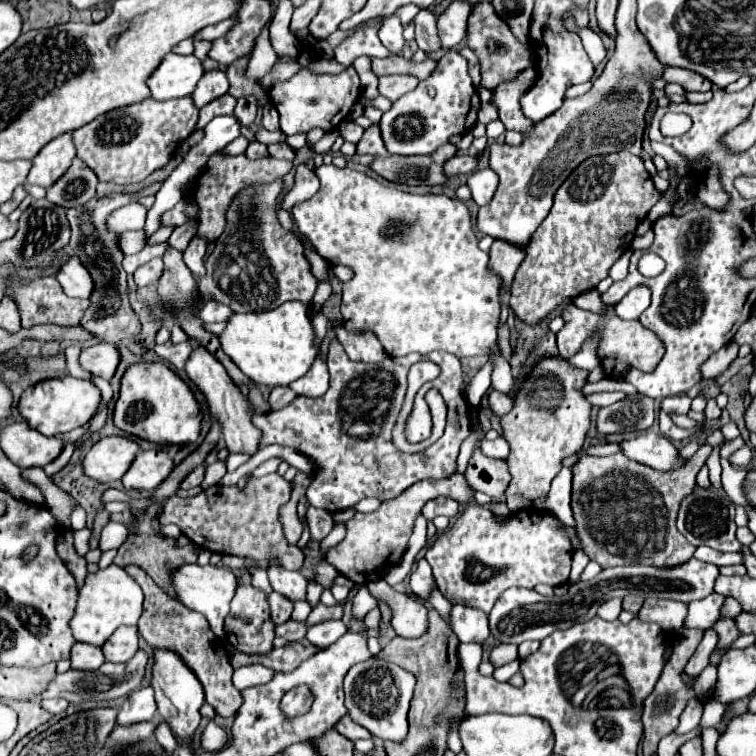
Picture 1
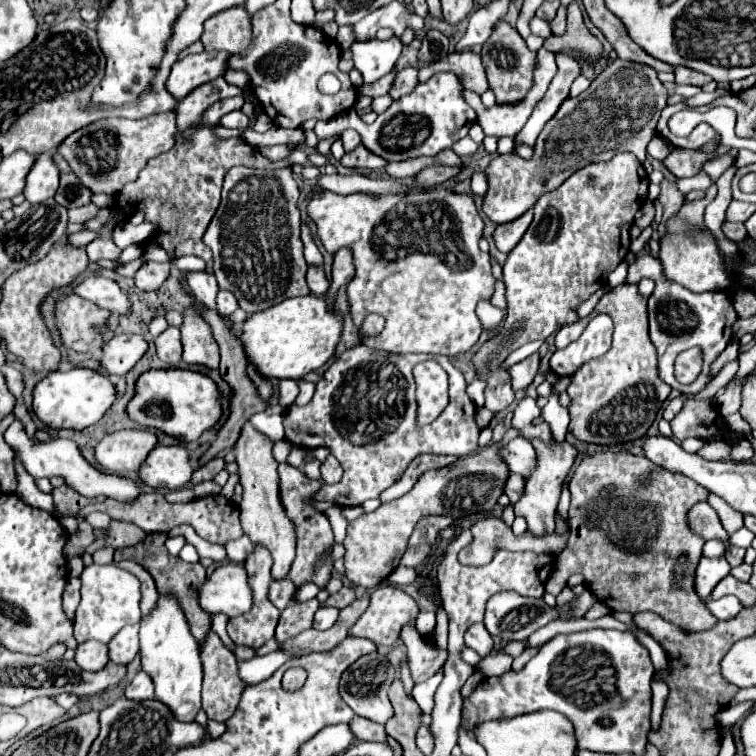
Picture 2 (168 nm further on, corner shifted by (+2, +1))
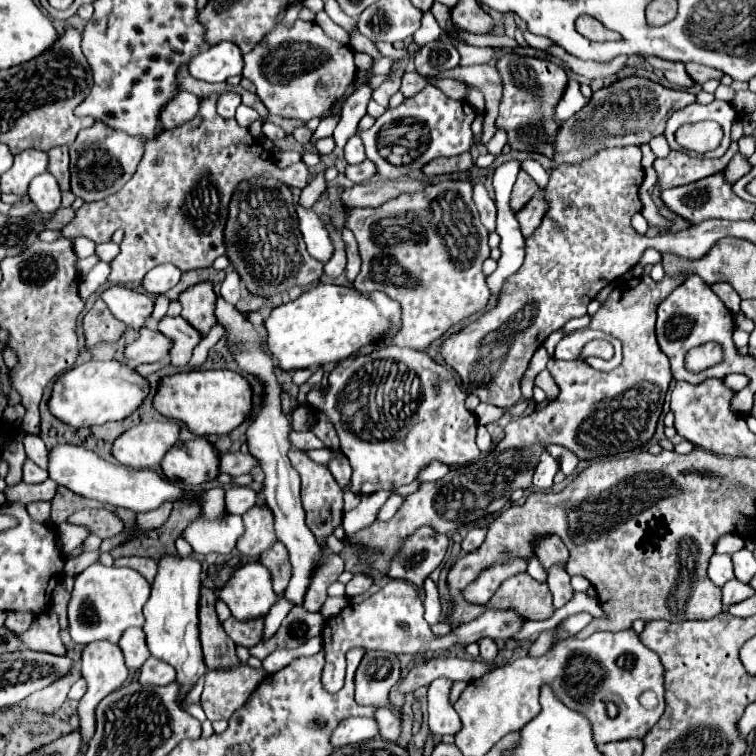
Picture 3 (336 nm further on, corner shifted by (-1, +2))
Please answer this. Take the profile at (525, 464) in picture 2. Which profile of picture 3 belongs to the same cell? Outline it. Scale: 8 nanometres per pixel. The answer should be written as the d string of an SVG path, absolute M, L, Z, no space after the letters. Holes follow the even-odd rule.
M543 451L543 455L539 457L539 463L535 467L535 473L533 473L533 485L537 489L549 489L553 485L553 477L559 469L559 463L547 453Z

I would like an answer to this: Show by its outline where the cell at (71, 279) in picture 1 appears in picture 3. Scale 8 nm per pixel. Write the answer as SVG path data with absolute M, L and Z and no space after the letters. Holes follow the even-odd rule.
M111 285L109 289L101 291L99 297L105 301L105 305L115 317L119 317L125 325L133 329L143 327L143 323L149 319L153 311L151 297L127 289L123 285Z

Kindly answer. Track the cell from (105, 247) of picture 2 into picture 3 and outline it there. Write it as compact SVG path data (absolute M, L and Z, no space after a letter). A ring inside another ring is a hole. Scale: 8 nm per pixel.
M77 237L77 239L73 239L73 247L75 247L77 257L87 257L87 255L93 253L95 243L91 239L87 239L87 237Z

